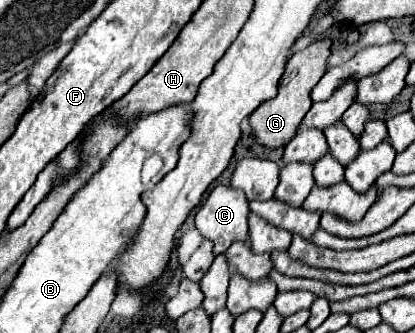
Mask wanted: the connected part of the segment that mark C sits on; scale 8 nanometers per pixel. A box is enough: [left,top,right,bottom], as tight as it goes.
[195,184,249,254]

